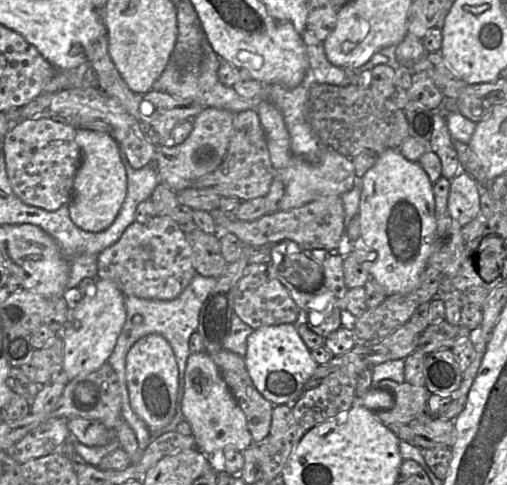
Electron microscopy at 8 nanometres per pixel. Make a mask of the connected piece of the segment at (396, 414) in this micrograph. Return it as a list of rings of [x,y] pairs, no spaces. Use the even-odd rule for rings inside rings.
[[[390,379],[380,381],[377,386],[392,395],[392,406],[375,412],[376,417],[386,426],[410,424],[427,405],[431,395],[425,386],[414,386],[407,382],[397,383]]]

